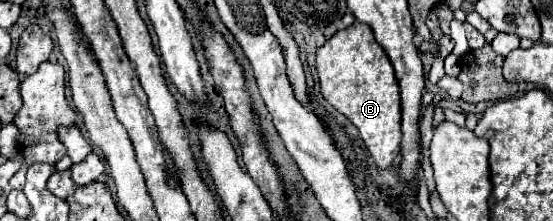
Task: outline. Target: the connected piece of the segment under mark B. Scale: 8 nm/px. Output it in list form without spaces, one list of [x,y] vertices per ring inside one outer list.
[[[353,23],[347,29],[337,31],[331,39],[319,47],[317,75],[321,85],[321,95],[339,113],[349,117],[349,121],[359,129],[375,165],[387,169],[399,157],[401,141],[401,107],[399,107],[399,85],[389,63],[387,53],[375,41],[369,25]]]

